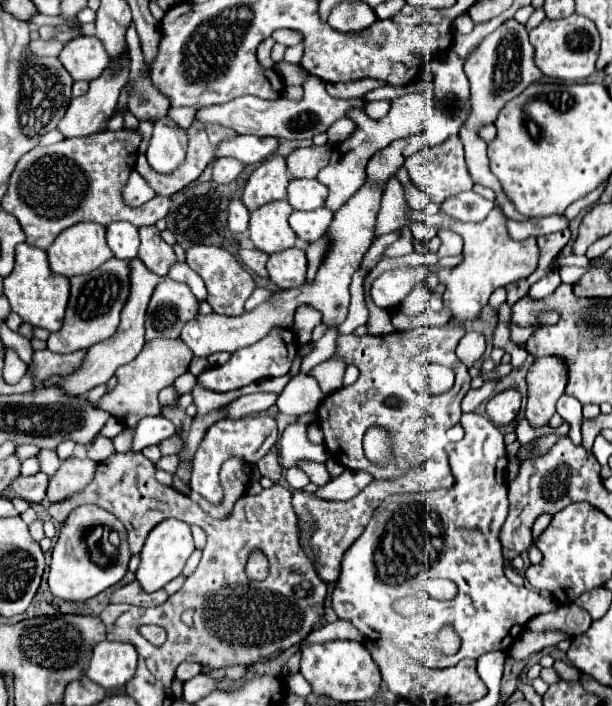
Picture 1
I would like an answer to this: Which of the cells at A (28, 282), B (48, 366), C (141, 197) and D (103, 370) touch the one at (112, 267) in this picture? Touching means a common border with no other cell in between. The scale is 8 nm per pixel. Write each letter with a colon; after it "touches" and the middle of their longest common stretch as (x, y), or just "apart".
A: touches (65, 309)
B: touches (65, 353)
C: apart
D: touches (120, 312)

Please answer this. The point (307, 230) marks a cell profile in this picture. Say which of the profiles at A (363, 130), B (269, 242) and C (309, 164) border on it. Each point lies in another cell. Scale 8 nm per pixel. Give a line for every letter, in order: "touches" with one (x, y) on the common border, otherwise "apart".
A: touches (329, 209)
B: touches (292, 228)
C: apart

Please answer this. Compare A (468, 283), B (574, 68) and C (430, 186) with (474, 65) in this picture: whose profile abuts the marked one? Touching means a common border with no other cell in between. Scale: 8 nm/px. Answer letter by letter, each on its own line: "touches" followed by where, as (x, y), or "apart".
A: touches (502, 210)
B: touches (534, 54)
C: touches (465, 159)

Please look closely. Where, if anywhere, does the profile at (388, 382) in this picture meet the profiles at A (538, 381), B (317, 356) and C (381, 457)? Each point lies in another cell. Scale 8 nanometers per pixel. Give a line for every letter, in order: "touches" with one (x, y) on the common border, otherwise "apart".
A: apart
B: touches (335, 345)
C: touches (390, 442)

